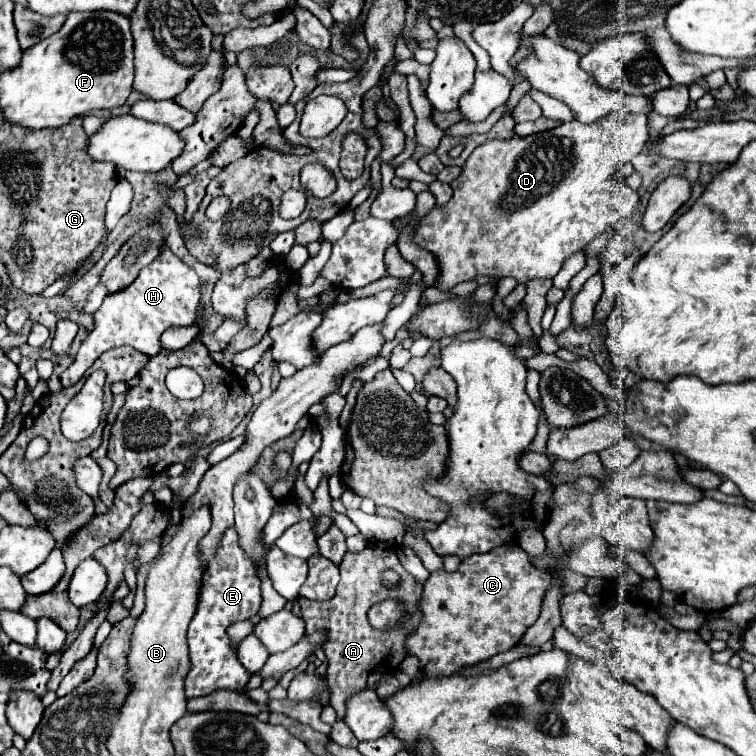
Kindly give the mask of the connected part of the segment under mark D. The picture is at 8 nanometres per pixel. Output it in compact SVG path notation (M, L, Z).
M613 111L611 115L603 117L603 119L597 119L595 123L579 123L577 119L569 121L569 123L561 123L559 127L555 129L549 129L549 131L543 131L543 133L535 133L535 135L529 135L529 137L511 137L507 141L489 141L489 143L483 143L479 145L471 155L469 159L465 161L463 165L463 173L451 183L453 187L453 197L449 199L447 205L443 207L433 207L427 217L421 221L417 233L415 233L415 241L425 247L427 251L431 251L437 259L439 259L439 267L441 267L441 275L437 279L437 287L439 289L451 289L455 287L457 283L461 281L471 281L475 279L477 275L499 275L499 277L513 277L517 279L519 283L527 283L531 279L553 279L559 269L563 267L563 261L575 253L581 253L585 251L585 247L595 239L599 237L605 229L613 227L615 223L619 223L621 219L629 217L639 201L639 195L637 191L629 189L623 181L617 179L617 171L619 167L625 163L625 161L631 161L641 149L643 145L647 143L649 139L649 131L647 131L647 115L633 115L633 113L617 113Z

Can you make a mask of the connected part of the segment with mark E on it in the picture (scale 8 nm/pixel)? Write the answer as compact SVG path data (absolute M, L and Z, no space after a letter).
M229 529L225 531L223 541L217 547L215 559L209 563L203 575L201 599L197 605L197 613L189 625L187 641L189 641L191 669L185 679L187 697L209 695L217 689L239 691L247 685L251 673L235 657L235 651L231 649L225 629L233 621L243 621L255 615L259 611L259 605L261 605L261 591L259 591L259 579L255 577L255 567L239 547L235 529Z

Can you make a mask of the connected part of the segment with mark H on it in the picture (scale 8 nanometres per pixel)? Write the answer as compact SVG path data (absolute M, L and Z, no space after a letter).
M163 247L161 255L151 265L143 267L127 289L105 297L103 305L95 311L95 329L85 337L67 371L61 373L63 387L77 383L77 379L81 379L93 365L93 361L109 349L131 345L137 351L161 351L159 337L163 331L169 327L195 323L199 295L201 287L195 271L177 259L167 247Z

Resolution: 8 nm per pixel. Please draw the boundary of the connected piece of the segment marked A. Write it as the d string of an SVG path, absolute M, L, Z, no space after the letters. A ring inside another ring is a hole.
M377 541L369 543L359 553L345 553L341 565L341 581L337 585L337 593L329 601L309 601L299 597L297 603L301 605L301 617L307 625L307 635L315 631L327 631L327 643L323 643L323 651L327 655L329 667L327 667L327 681L331 685L331 707L335 709L339 721L345 719L345 703L351 695L365 691L365 689L377 689L377 683L385 679L393 669L397 669L403 659L407 657L405 641L411 635L411 629L405 631L375 631L367 621L367 609L387 597L401 599L407 603L409 611L421 613L419 601L423 593L423 585L417 583L407 571L403 571L403 565L399 563L397 549L391 545ZM385 571L395 571L401 579L395 587L385 587L381 581L381 575Z

